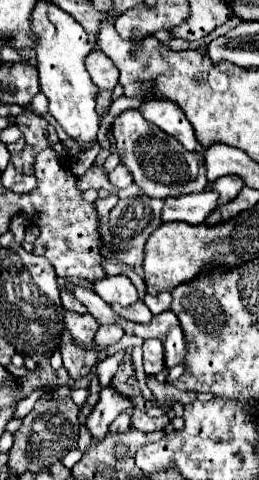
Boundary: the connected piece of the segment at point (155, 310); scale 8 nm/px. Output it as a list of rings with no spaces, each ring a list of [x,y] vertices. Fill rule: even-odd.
[[[163,291],[161,295],[155,295],[155,297],[151,297],[151,295],[145,297],[145,305],[151,309],[153,315],[159,315],[159,313],[167,311],[171,307],[171,301],[173,301],[173,297],[171,297],[169,291]]]

